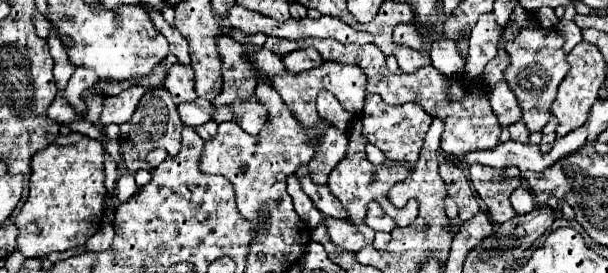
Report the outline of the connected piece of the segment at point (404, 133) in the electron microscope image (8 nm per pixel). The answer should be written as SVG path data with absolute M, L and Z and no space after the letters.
M367 96L363 114L363 136L367 136L371 144L375 144L393 162L417 162L425 134L433 120L419 104L389 106L381 100L381 96Z

